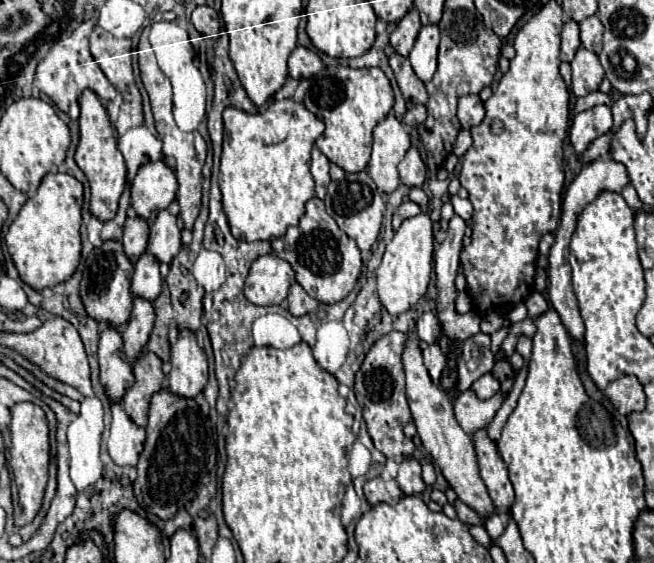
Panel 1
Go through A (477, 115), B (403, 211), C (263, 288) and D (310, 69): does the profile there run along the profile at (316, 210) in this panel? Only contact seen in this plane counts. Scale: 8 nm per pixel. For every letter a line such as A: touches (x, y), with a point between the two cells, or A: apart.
A: apart
B: apart
C: touches (288, 262)
D: apart

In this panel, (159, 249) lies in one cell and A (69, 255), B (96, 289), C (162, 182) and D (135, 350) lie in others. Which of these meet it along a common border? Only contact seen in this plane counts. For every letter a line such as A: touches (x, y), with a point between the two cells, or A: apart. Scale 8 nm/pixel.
A: apart
B: apart
C: touches (157, 212)
D: apart

